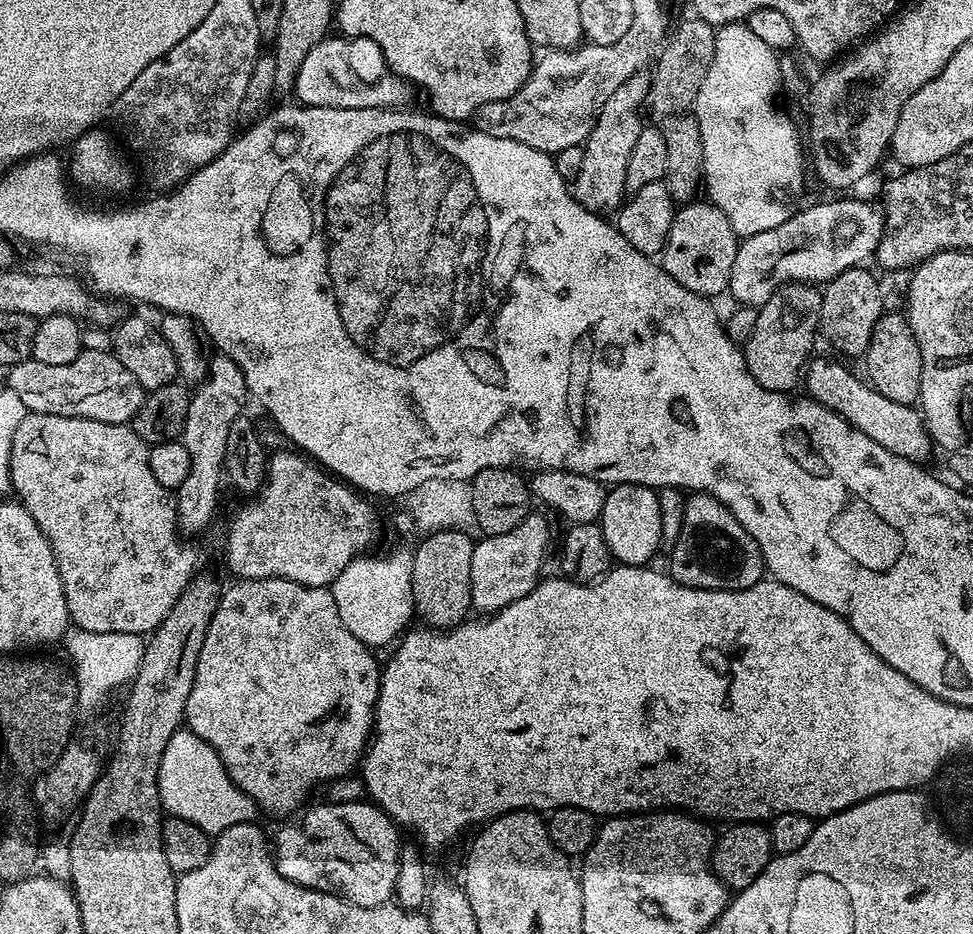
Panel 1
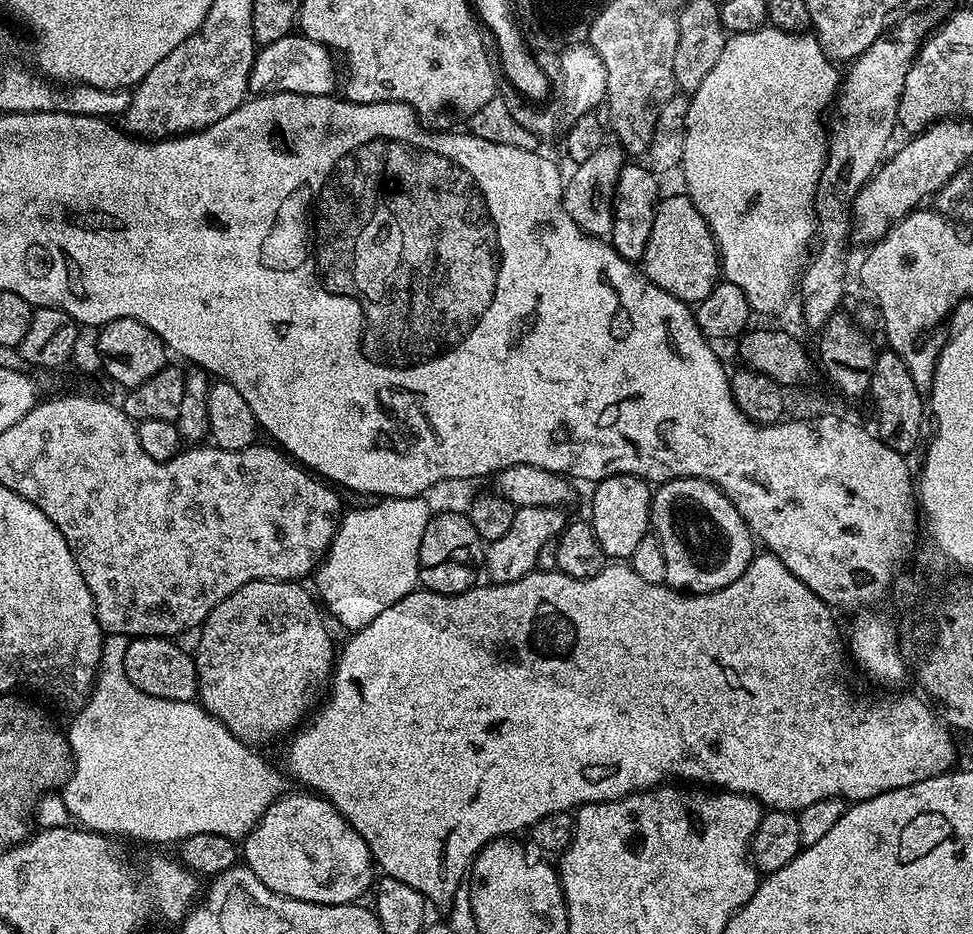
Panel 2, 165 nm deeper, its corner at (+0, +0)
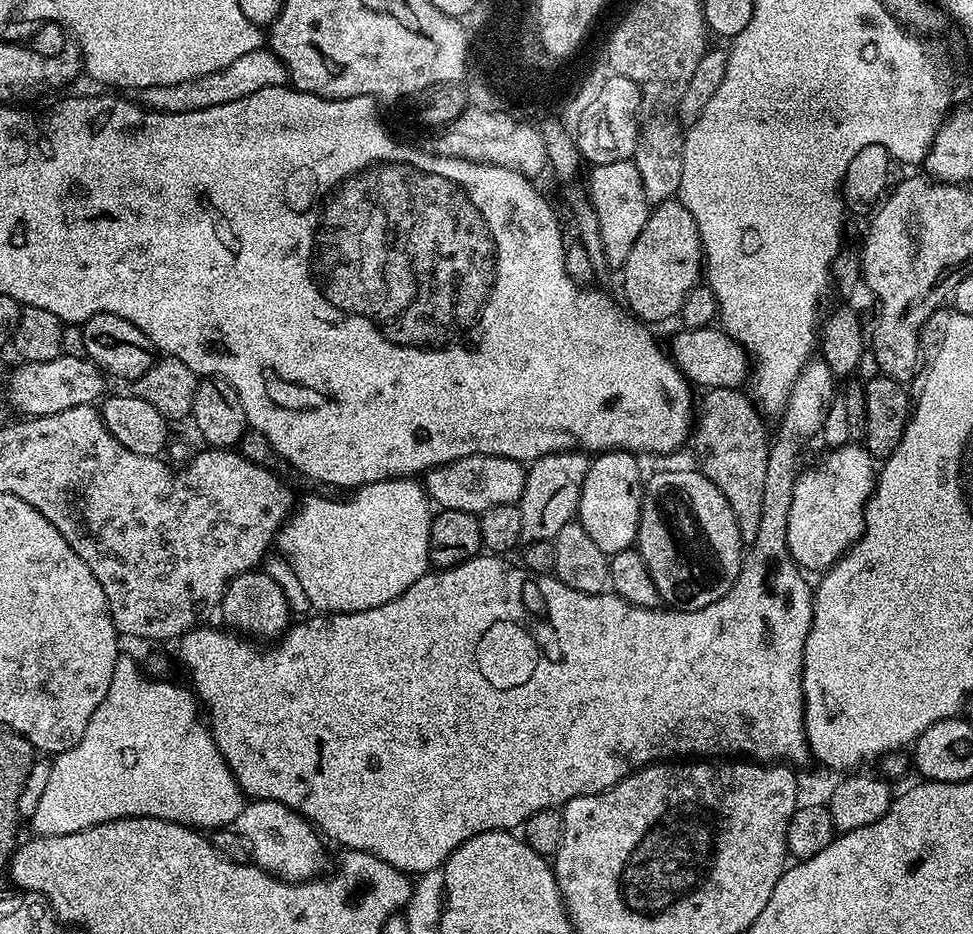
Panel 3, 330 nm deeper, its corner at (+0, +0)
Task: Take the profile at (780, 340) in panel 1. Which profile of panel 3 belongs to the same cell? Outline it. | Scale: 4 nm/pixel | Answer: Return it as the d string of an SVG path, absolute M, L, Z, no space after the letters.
M710 388L703 395L704 401L701 404L699 401L698 419L690 436L690 449L696 455L695 467L722 490L722 498L726 498L730 510L734 510L741 541L749 545L758 538L758 526L762 522L770 432L764 429L765 417L747 391Z

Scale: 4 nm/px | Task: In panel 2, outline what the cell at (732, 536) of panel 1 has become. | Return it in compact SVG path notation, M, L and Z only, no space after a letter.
M687 476L681 480L663 481L652 493L652 520L660 523L658 539L666 554L667 583L685 594L716 592L719 588L730 586L730 582L748 569L754 555L754 537L742 514L738 514L725 492L709 480Z

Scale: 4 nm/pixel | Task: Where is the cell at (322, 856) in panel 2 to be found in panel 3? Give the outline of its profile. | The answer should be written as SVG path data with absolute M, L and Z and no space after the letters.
M252 800L238 814L234 829L249 847L253 863L281 880L303 883L317 877L324 869L326 856L317 829L297 812L273 800Z

